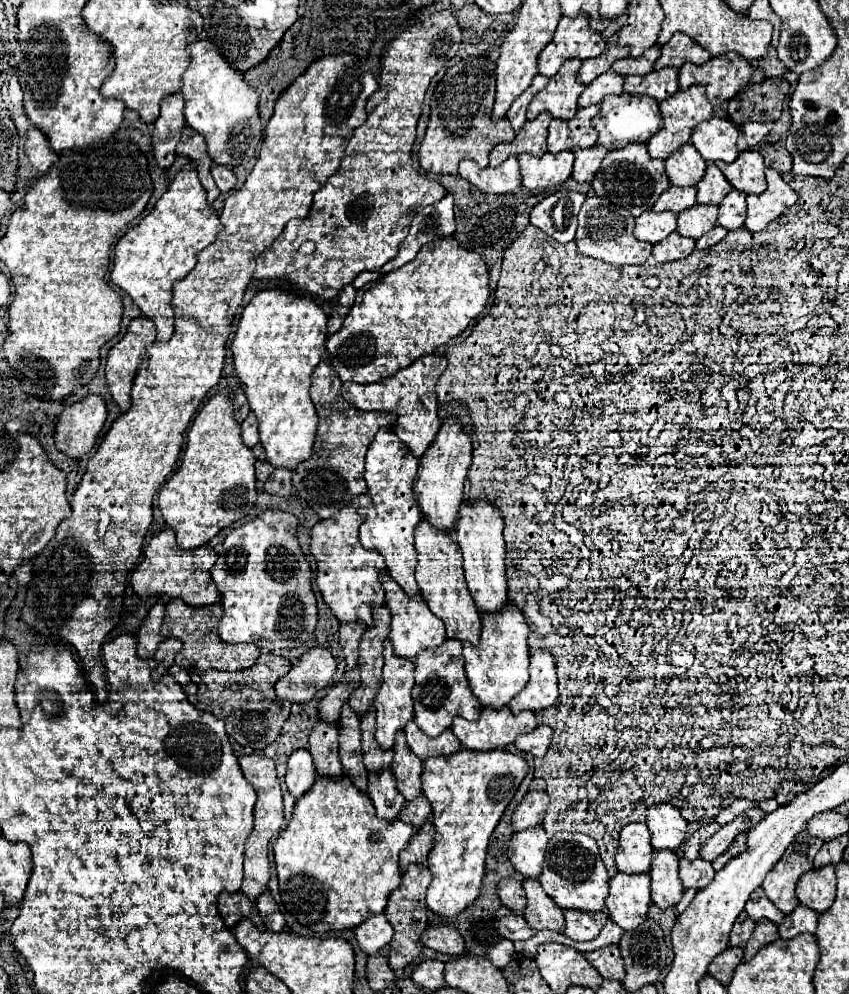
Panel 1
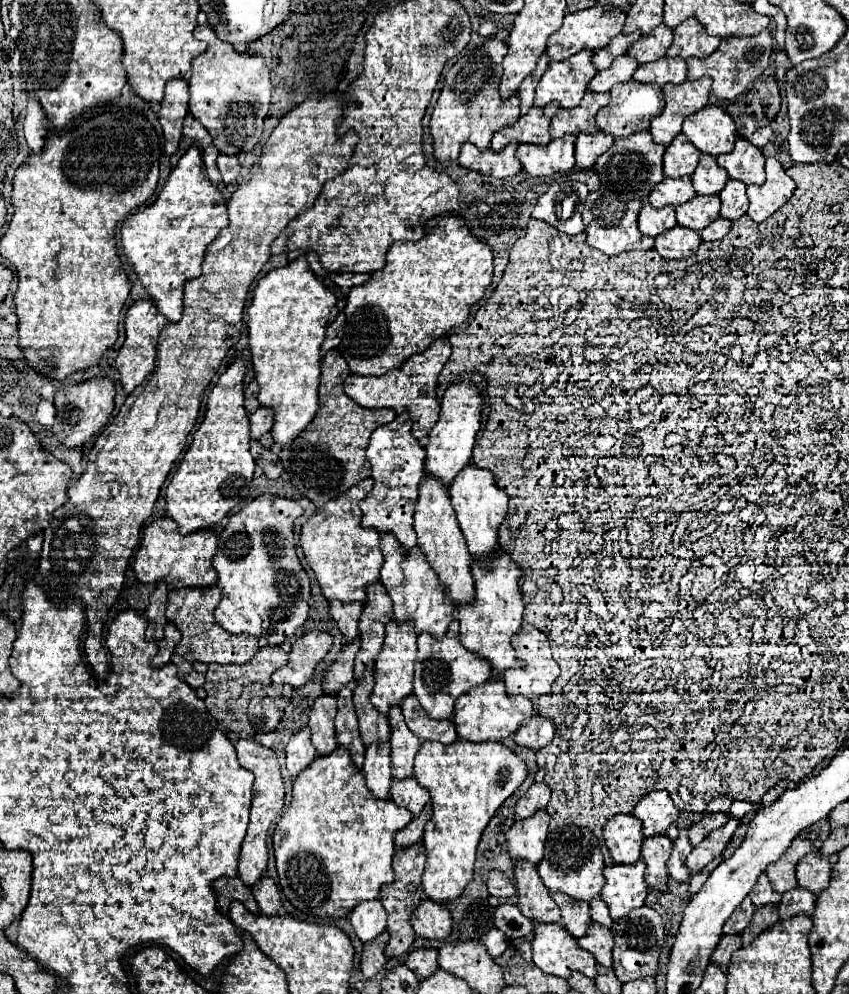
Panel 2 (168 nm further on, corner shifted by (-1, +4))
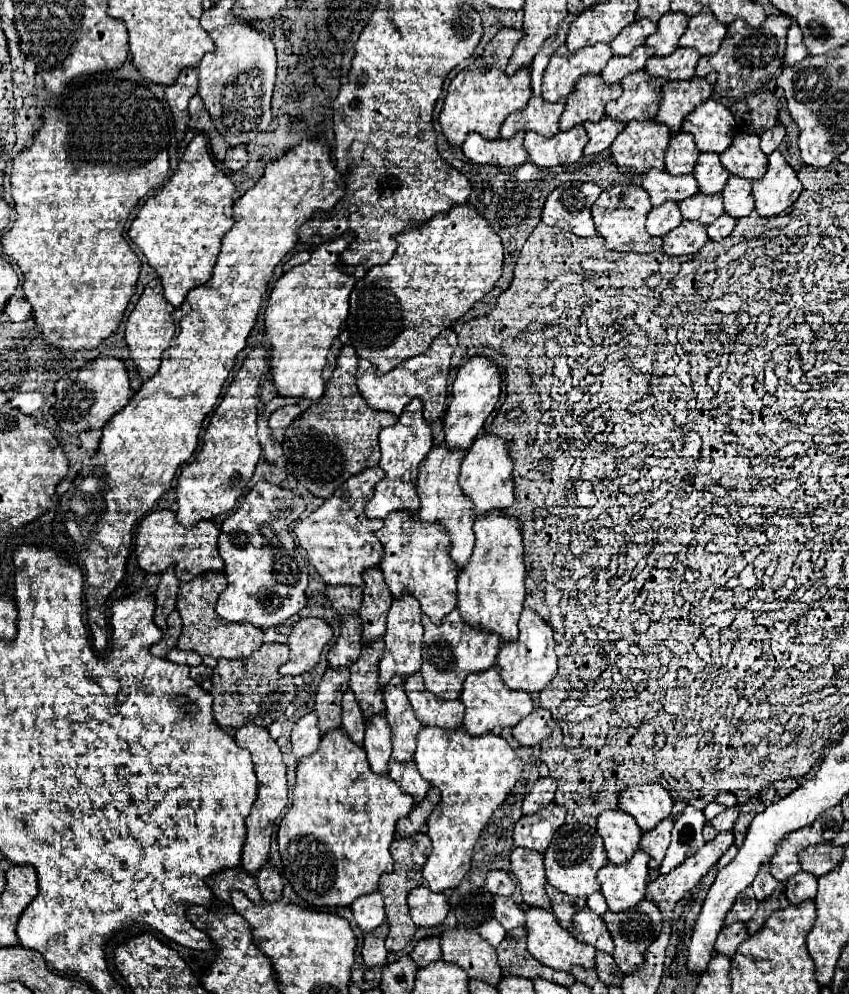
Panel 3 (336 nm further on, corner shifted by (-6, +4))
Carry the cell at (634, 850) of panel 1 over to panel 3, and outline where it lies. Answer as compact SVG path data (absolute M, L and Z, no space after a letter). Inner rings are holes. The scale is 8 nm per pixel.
M604 810L598 814L598 834L604 840L604 848L608 852L608 860L614 864L626 862L640 846L642 830L630 814L622 810Z

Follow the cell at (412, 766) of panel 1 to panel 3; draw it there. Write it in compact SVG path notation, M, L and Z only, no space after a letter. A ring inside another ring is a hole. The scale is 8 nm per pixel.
M394 676L390 684L384 688L384 704L386 704L386 720L392 728L392 758L398 762L406 762L414 756L416 734L422 728L416 718L410 700L404 692L404 682L400 676Z

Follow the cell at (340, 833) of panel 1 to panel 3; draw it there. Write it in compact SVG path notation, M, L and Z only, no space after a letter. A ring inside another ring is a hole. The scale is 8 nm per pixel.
M334 728L334 730L328 730L324 736L322 736L322 742L318 746L318 750L306 758L302 758L298 762L298 768L296 768L296 782L294 782L294 788L292 788L292 804L290 804L290 810L286 812L286 816L282 818L280 822L280 828L278 828L278 848L280 848L280 858L282 858L282 864L284 864L284 876L290 880L294 892L298 896L302 896L310 906L314 908L332 908L332 906L350 906L358 896L362 894L370 894L374 890L378 890L378 880L384 872L390 872L394 868L394 862L392 862L392 856L390 856L390 844L394 840L394 830L396 830L396 822L398 818L406 816L410 810L414 808L414 800L410 794L402 792L388 774L374 774L368 766L368 760L366 760L366 750L358 744L354 744L346 734L344 730L340 728Z

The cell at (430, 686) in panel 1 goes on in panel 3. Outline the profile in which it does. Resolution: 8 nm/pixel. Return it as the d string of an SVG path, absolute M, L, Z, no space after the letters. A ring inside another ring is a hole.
M452 610L442 618L440 624L430 622L430 618L422 616L424 626L424 646L422 646L422 676L426 690L436 694L442 700L456 700L462 692L462 684L468 674L482 672L494 666L500 636L492 634L490 630L484 630L480 626L470 626L464 622L458 610Z

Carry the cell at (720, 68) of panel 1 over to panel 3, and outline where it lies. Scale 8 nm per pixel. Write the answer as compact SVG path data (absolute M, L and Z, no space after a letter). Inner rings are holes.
M772 14L758 28L752 28L750 24L742 20L728 24L728 32L720 50L716 54L702 56L698 60L696 76L718 72L718 82L714 90L716 94L722 94L728 98L742 98L760 90L764 84L768 84L774 78L778 68L782 66L784 48L786 48L786 32L790 24L792 24L792 18L786 14Z

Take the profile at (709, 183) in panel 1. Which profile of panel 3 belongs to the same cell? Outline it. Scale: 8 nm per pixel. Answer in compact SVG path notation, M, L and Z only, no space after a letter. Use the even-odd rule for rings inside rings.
M700 154L694 166L694 178L702 194L722 192L730 172L720 164L720 154Z

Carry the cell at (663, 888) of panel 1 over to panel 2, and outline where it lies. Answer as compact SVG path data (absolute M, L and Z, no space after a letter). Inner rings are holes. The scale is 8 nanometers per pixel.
M667 836L645 838L643 842L643 860L647 864L645 882L649 888L665 892L669 888L669 874L667 874L667 860L673 852L673 842Z

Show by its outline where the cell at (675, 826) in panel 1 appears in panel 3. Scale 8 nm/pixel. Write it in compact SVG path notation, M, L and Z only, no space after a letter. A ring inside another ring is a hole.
M660 784L630 786L618 794L618 808L634 816L636 824L644 832L654 830L654 826L662 822L662 818L668 818L672 804L674 802L668 790L664 790Z

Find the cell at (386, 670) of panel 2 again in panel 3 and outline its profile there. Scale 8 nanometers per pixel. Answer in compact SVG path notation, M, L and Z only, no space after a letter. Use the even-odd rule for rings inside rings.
M404 590L404 594L400 598L394 598L390 612L388 612L388 630L384 634L386 648L384 648L384 654L382 654L382 660L380 660L380 684L382 686L386 686L394 674L408 678L410 674L420 670L420 664L422 664L422 634L424 634L424 628L420 624L420 616L422 616L420 602L408 590Z

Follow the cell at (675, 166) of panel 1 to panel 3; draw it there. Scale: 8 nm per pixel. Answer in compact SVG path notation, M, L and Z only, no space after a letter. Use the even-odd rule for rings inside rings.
M686 132L674 134L670 138L670 144L668 144L666 154L664 154L666 172L670 172L670 174L690 174L696 166L698 154L700 152L698 152L694 140L690 138L690 134L686 134Z

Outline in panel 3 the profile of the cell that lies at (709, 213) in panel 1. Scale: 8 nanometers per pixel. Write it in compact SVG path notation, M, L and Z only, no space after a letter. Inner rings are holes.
M694 194L682 202L678 202L680 212L686 220L696 220L704 226L708 226L710 222L714 222L720 214L724 214L724 206L722 206L722 194Z

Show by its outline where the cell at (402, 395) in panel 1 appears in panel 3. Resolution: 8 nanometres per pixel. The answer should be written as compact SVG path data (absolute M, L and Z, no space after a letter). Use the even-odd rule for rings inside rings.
M452 328L442 330L434 342L430 344L430 348L414 358L408 358L406 362L402 362L402 366L396 366L396 370L378 376L376 374L376 366L368 360L360 360L358 364L358 390L362 394L362 398L374 408L374 410L384 410L384 412L392 412L396 416L402 414L402 408L412 400L412 398L420 398L424 402L424 418L432 424L434 420L438 420L444 414L446 408L446 384L448 384L448 372L450 372L450 358L452 352L456 348L456 334Z

